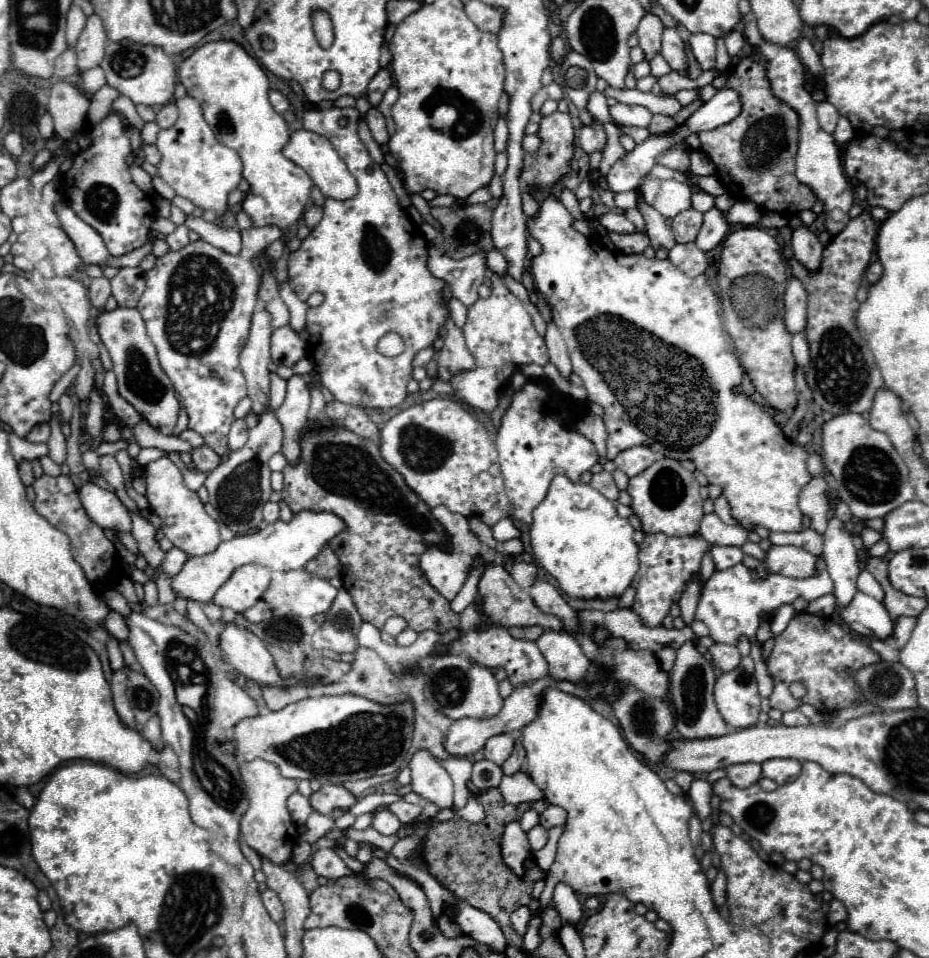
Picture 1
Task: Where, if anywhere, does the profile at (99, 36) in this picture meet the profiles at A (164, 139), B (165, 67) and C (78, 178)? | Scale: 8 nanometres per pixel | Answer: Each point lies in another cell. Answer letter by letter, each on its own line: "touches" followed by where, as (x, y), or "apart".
A: apart
B: touches (104, 53)
C: apart

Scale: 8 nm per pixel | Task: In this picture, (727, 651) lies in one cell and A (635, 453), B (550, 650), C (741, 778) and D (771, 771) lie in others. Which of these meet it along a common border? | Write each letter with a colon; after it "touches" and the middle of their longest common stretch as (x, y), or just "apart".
A: apart
B: apart
C: apart
D: apart

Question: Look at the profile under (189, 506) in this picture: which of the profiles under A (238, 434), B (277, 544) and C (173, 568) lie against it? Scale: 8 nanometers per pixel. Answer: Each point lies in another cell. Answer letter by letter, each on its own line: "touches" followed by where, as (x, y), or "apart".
A: apart
B: touches (204, 554)
C: touches (181, 550)

